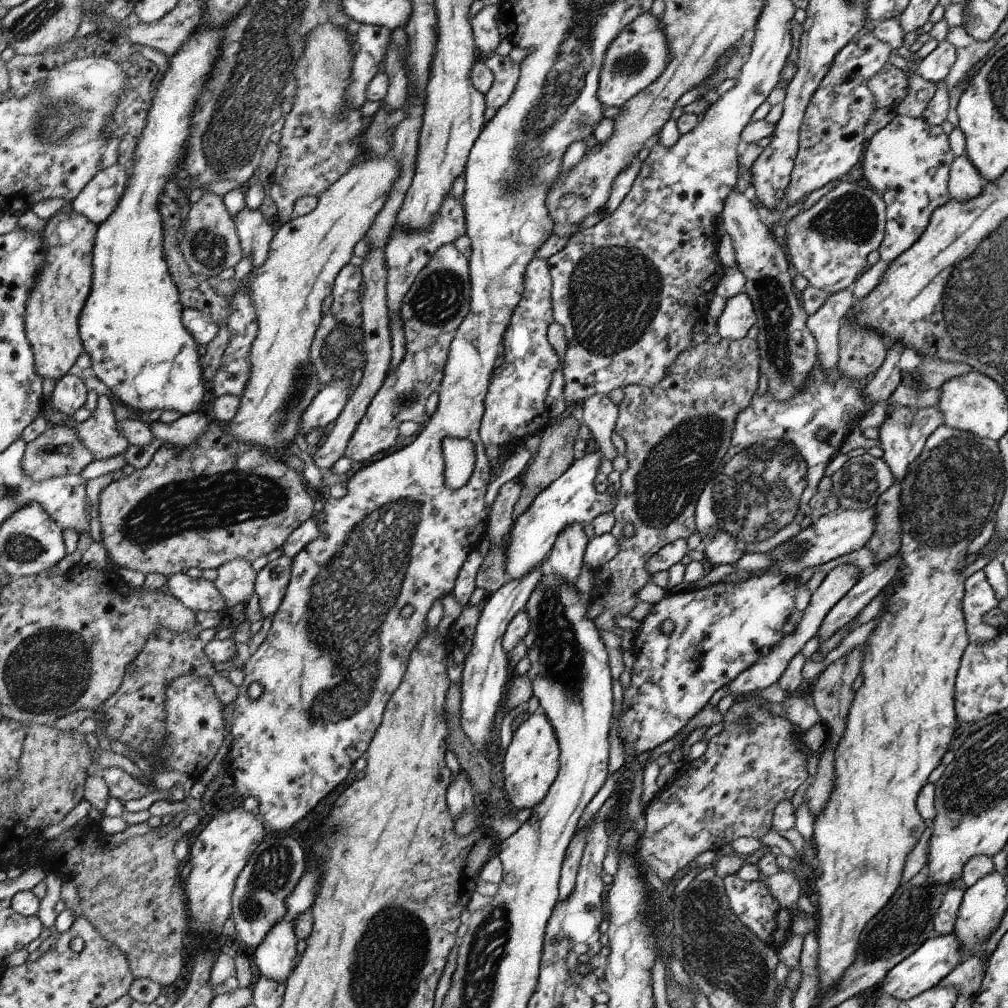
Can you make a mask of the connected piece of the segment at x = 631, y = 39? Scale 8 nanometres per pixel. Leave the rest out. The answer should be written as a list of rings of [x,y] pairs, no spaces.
[[[651,10],[640,13],[615,36],[605,50],[599,74],[597,97],[606,107],[622,107],[641,90],[648,88],[648,85],[666,70],[673,56],[661,26],[661,16],[653,16]]]

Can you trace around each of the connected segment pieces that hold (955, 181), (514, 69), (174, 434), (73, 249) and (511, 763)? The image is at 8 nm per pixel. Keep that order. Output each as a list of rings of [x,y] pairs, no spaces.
[[[966,154],[955,157],[949,170],[948,190],[950,198],[963,201],[978,196],[985,183],[985,178]]]
[[[492,54],[483,61],[495,75],[490,90],[485,94],[487,103],[498,110],[512,96],[521,70],[519,64],[513,62],[509,56]]]
[[[193,412],[182,415],[173,423],[155,421],[149,424],[154,438],[160,439],[164,444],[172,443],[180,450],[182,447],[190,448],[195,440],[207,431],[206,419],[202,414]]]
[[[70,204],[64,206],[66,209],[59,210],[55,215],[52,215],[47,220],[47,228],[39,232],[33,232],[37,234],[41,239],[45,239],[49,236],[51,230],[57,230],[58,236],[60,236],[60,242],[54,247],[47,246],[46,260],[41,264],[41,271],[39,275],[36,275],[35,286],[31,288],[30,298],[27,300],[26,306],[26,321],[27,321],[27,335],[28,340],[31,343],[31,348],[36,348],[36,372],[40,373],[40,376],[44,378],[52,378],[52,380],[58,380],[62,375],[66,375],[71,372],[72,367],[76,367],[76,359],[83,351],[83,341],[79,333],[79,318],[83,312],[83,308],[86,306],[88,298],[90,298],[91,288],[93,286],[93,273],[95,272],[94,266],[94,250],[96,244],[96,238],[98,236],[100,226],[94,221],[90,220],[87,216],[77,213]]]
[[[542,711],[531,714],[515,731],[504,754],[502,777],[507,798],[515,806],[516,812],[524,808],[532,809],[544,800],[558,776],[559,754],[559,741],[556,740],[552,725]]]

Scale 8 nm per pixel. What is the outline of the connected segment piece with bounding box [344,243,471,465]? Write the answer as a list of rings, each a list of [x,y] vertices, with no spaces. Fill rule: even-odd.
[[[450,243],[440,248],[423,268],[400,307],[406,339],[406,354],[401,362],[387,372],[380,390],[370,401],[362,420],[349,438],[344,457],[357,465],[372,461],[372,456],[397,444],[398,426],[405,420],[418,422],[422,426],[429,421],[426,415],[426,400],[438,391],[451,344],[467,318],[471,306],[470,260]]]

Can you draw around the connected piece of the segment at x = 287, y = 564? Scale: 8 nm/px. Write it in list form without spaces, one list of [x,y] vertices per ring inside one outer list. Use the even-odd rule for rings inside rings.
[[[282,555],[268,561],[259,571],[256,579],[256,594],[259,596],[260,610],[264,618],[273,618],[280,608],[291,575],[292,559]]]

